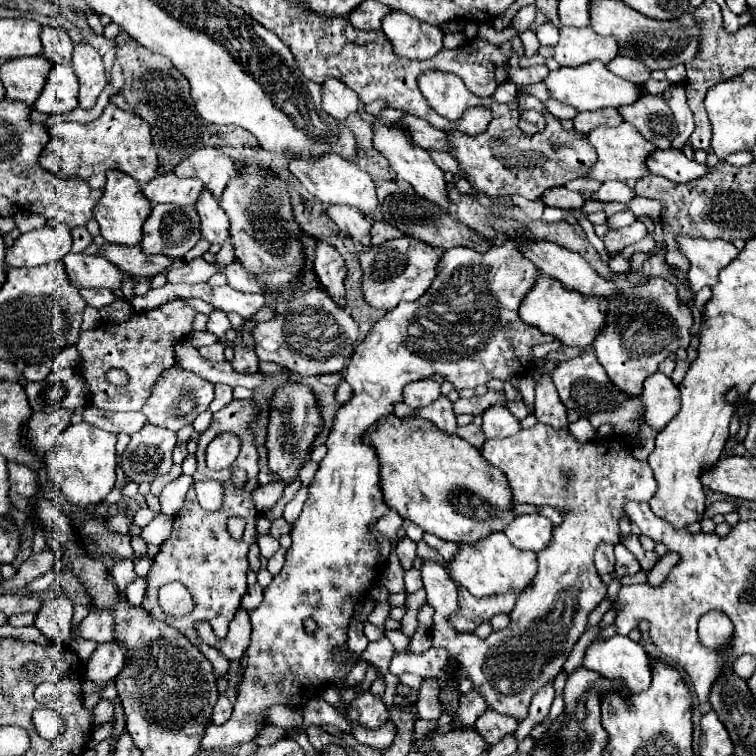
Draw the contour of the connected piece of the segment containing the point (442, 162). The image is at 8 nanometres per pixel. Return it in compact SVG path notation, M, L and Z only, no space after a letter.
M430 151L430 154L433 161L443 172L450 171L454 175L460 175L466 178L464 170L462 170L458 162L456 162L453 156L450 155L448 152Z

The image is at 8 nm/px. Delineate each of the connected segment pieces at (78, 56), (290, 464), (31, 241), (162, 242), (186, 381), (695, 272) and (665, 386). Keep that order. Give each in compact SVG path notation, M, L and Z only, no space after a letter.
M80 42L74 46L74 58L72 58L72 68L80 80L80 94L78 102L80 108L88 110L96 104L100 92L106 86L106 74L102 70L102 58L96 48L92 48L86 42Z
M288 384L286 388L278 388L272 400L268 438L266 438L270 472L290 482L292 476L298 474L298 470L302 468L302 460L310 452L312 440L320 432L320 424L322 424L322 418L320 418L316 400L312 396L312 388L302 384Z
M66 224L44 226L32 232L22 234L14 246L6 254L8 266L32 268L56 260L64 260L64 256L72 248L72 234Z
M156 204L144 222L142 248L146 254L182 258L200 240L200 220L194 206Z
M174 364L170 370L162 372L162 376L154 384L152 396L144 404L142 412L148 418L148 422L154 424L154 426L162 426L162 428L168 428L168 430L180 430L182 426L192 424L192 422L180 422L180 418L174 416L174 410L178 408L182 398L192 398L194 400L194 414L192 416L196 416L196 414L208 410L210 402L214 400L214 384L210 384L208 380L204 380L204 378L200 378L200 376L188 372L188 370L182 370L178 364Z
M678 236L678 244L684 256L690 260L688 280L692 290L696 292L704 286L712 288L718 282L718 272L738 256L736 246L720 238L706 240L706 238Z
M654 372L644 380L644 392L640 398L646 408L646 424L658 430L662 430L680 410L678 386L662 372Z

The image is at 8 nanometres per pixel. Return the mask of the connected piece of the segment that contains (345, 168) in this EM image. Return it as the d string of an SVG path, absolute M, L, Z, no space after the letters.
M336 154L322 156L318 162L304 162L300 158L288 158L290 172L300 180L300 184L318 200L324 204L346 204L358 208L364 216L368 216L370 222L374 222L374 214L378 212L378 198L376 198L376 184L368 172L358 168L352 162L346 162L344 158Z

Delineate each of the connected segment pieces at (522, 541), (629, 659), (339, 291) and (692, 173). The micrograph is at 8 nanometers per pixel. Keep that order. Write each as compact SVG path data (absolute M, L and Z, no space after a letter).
M528 514L528 516L518 516L512 524L508 524L506 536L520 550L540 552L552 542L552 530L554 524L546 516Z
M612 636L608 640L598 640L598 642L592 642L586 650L586 656L584 656L584 666L588 670L594 670L610 680L618 678L618 680L624 680L626 688L630 692L644 692L650 682L652 682L652 662L650 662L650 656L646 654L644 646L640 642L634 642L632 638L628 636Z
M316 240L314 274L320 280L322 288L328 292L328 296L342 306L344 302L340 302L338 298L344 296L344 278L348 270L344 264L344 256L324 240Z
M668 148L668 150L656 150L648 156L646 160L648 168L652 174L664 176L676 184L688 182L694 178L700 178L710 172L708 164L700 164L694 158L688 158L682 150L678 148Z

